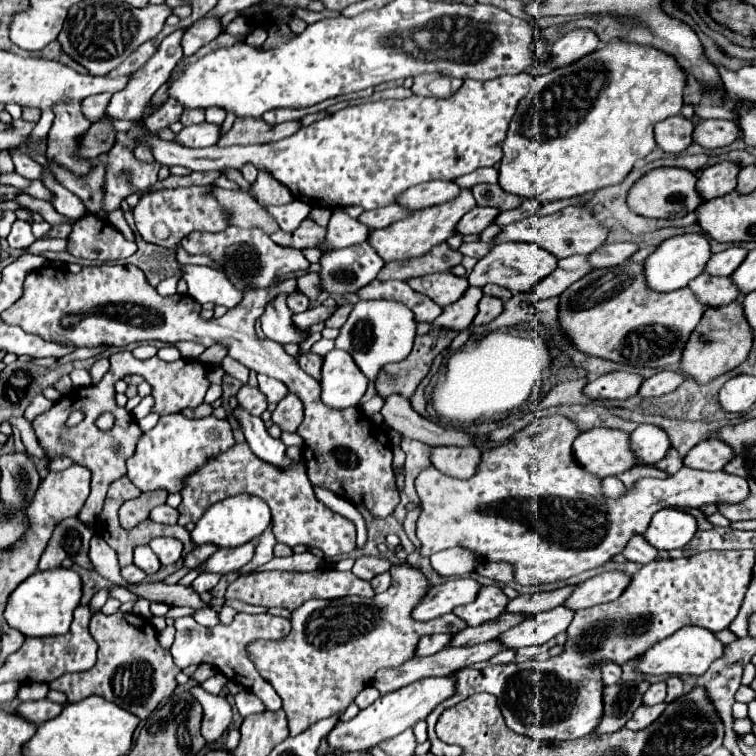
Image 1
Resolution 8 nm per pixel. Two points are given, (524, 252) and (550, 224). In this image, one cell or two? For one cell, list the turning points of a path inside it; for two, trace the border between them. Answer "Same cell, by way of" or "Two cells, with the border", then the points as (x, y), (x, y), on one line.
Two cells, with the border (493, 244), (506, 242), (536, 243), (545, 251), (549, 251), (549, 253), (552, 253), (558, 260)

